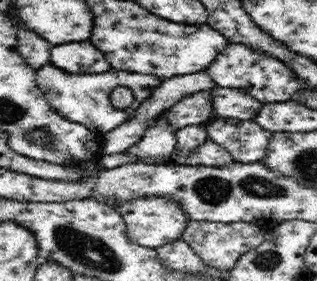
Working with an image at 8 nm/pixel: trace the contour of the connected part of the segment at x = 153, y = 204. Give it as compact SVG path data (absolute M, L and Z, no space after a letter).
M136 194L134 198L128 198L122 204L118 204L117 211L128 225L130 238L140 245L152 248L181 238L192 221L182 202L170 198L169 194Z

